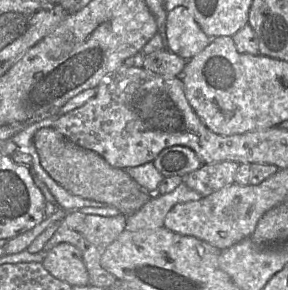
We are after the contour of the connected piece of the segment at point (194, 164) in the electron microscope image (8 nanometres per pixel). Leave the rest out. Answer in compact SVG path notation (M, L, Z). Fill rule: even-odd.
M175 145L163 149L153 160L153 164L164 177L184 177L203 163L189 147Z

